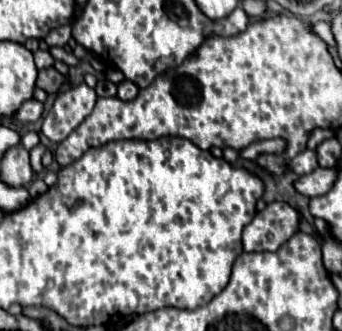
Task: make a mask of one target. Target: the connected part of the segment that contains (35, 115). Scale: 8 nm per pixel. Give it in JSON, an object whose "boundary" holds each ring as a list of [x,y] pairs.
{"boundary":[[[30,99],[18,109],[16,119],[22,121],[22,123],[34,123],[34,121],[38,121],[42,117],[42,113],[44,113],[44,103],[40,103],[36,99]]]}

